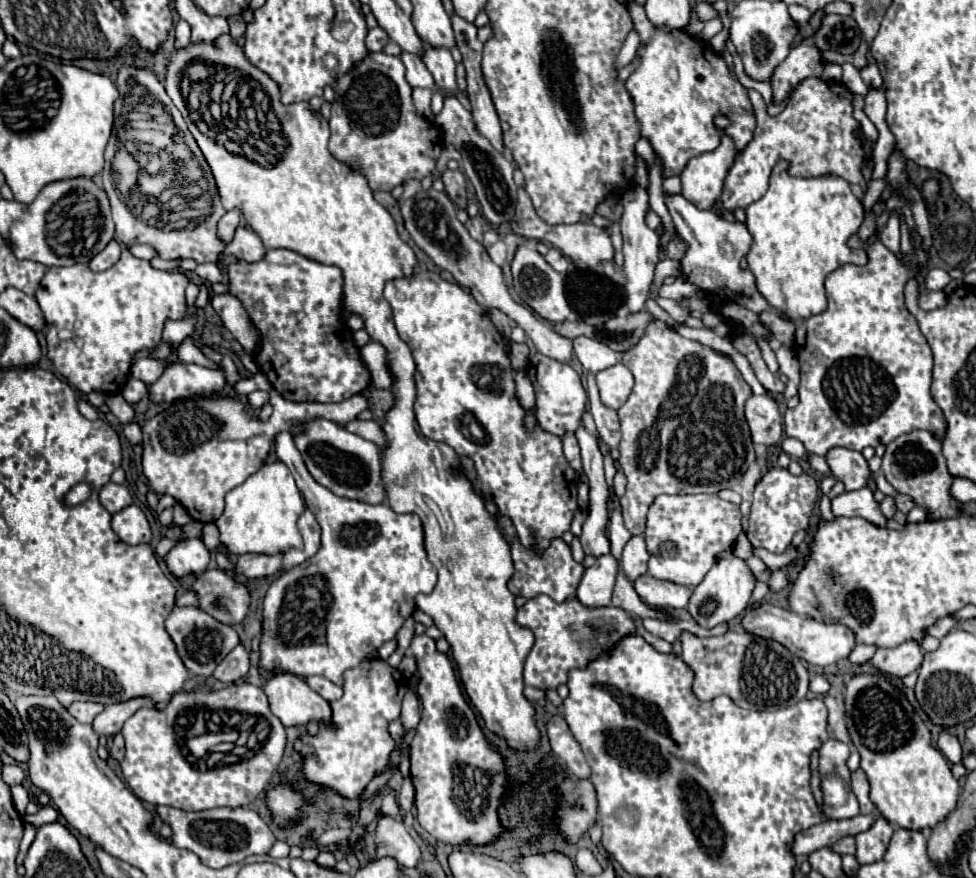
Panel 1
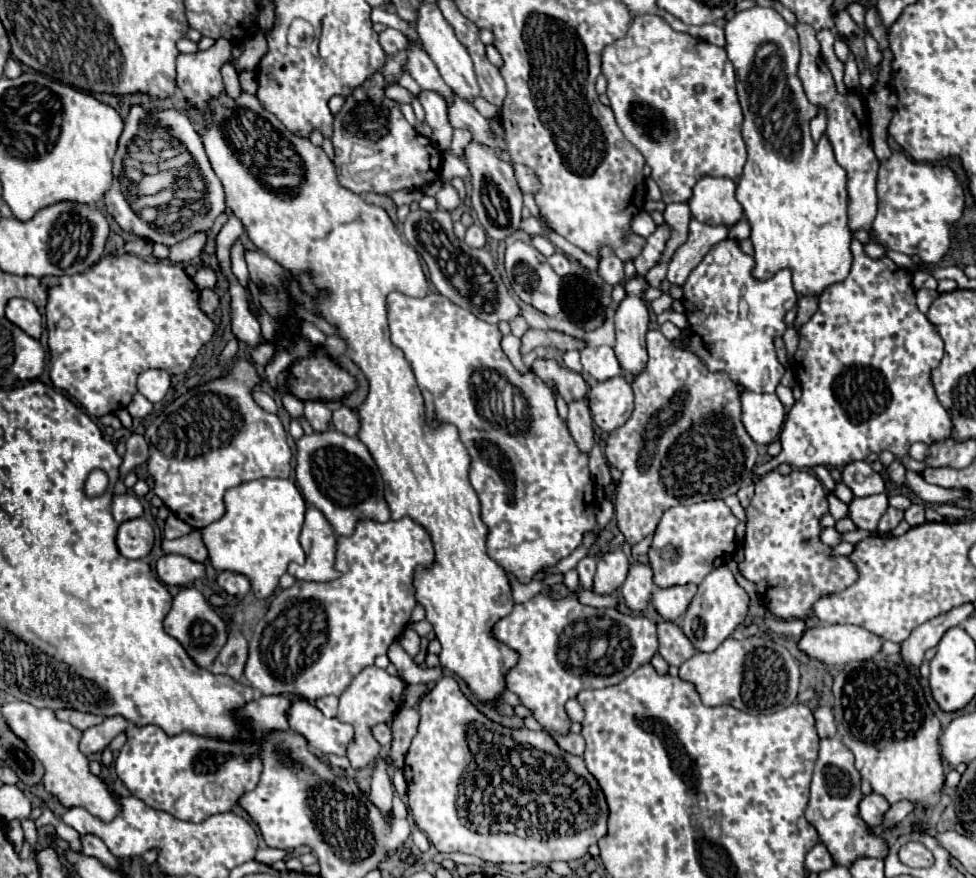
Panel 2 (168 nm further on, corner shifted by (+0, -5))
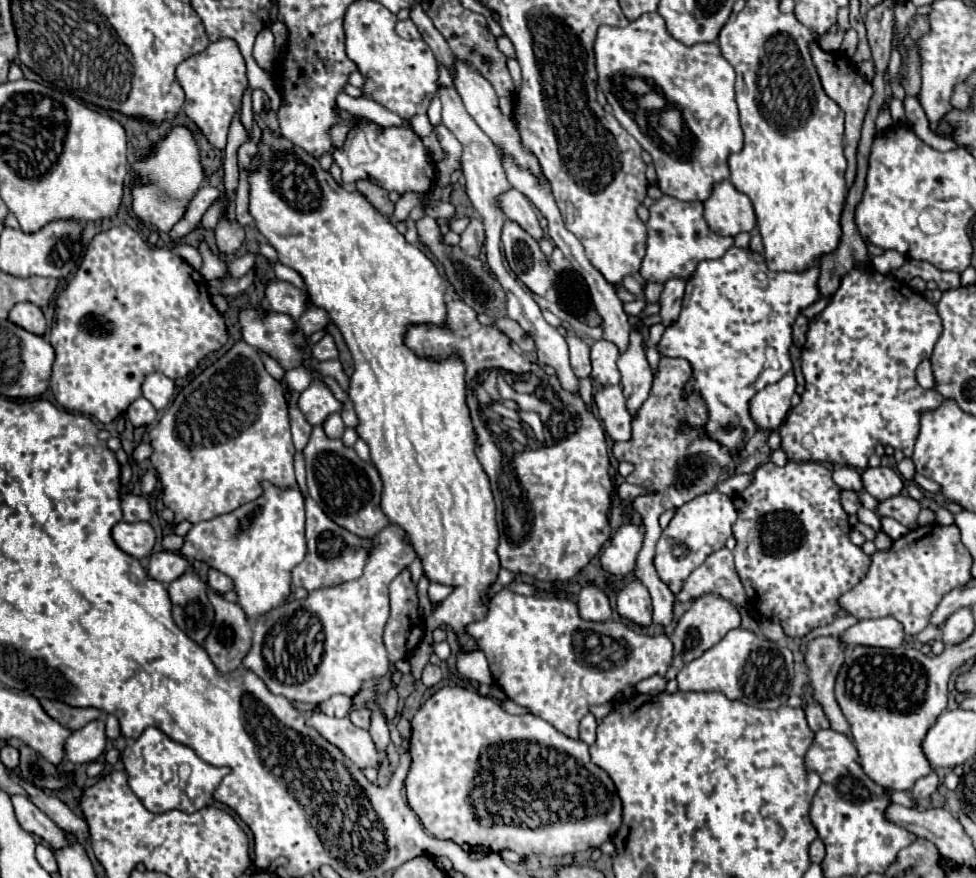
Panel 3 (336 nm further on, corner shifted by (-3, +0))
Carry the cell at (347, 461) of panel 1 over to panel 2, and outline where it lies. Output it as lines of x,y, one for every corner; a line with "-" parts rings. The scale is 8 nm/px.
312,432
296,442
296,478
302,496
318,508
338,536
352,536
358,520
388,522
390,510
384,500
384,480
368,454
368,448
342,432

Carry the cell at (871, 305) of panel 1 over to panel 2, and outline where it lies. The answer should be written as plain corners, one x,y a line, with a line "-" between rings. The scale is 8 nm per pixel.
856,238
850,250
854,256
850,274
844,282
832,284
820,294
818,312
800,328
800,344
792,366
802,388
802,398
786,416
780,434
782,452
776,460
794,468
814,468
818,464
842,468
850,462
866,460
872,452
880,454
882,450
890,450
906,470
922,472
926,466
908,456
910,446
914,442
932,444
952,434
952,420
940,406
930,382
930,372
940,364
944,354
944,342
932,322
916,306
912,274
908,276
908,272
898,268
890,258
868,258

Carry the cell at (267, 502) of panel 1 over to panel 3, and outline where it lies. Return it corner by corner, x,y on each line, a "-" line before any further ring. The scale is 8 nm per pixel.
269,481
261,483
263,493
259,499
241,505
239,509
193,525
193,529
185,535
185,545
181,549
181,555
195,561
205,561
209,567
229,575
235,583
235,591
239,595
239,605
245,611
247,617
257,617
267,613
273,607
279,607
285,603
285,599
291,595
291,569
303,561
305,557
305,499
299,489
279,489
277,485
271,485

